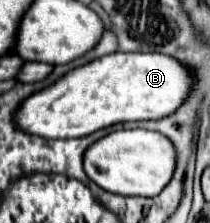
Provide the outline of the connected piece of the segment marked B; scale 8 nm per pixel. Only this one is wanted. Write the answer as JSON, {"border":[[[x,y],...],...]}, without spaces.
{"border":[[[112,53],[78,69],[68,71],[54,85],[30,95],[16,113],[16,123],[22,131],[48,139],[72,139],[86,137],[98,129],[126,121],[148,121],[172,115],[190,95],[194,85],[194,71],[182,61],[162,53]]]}

